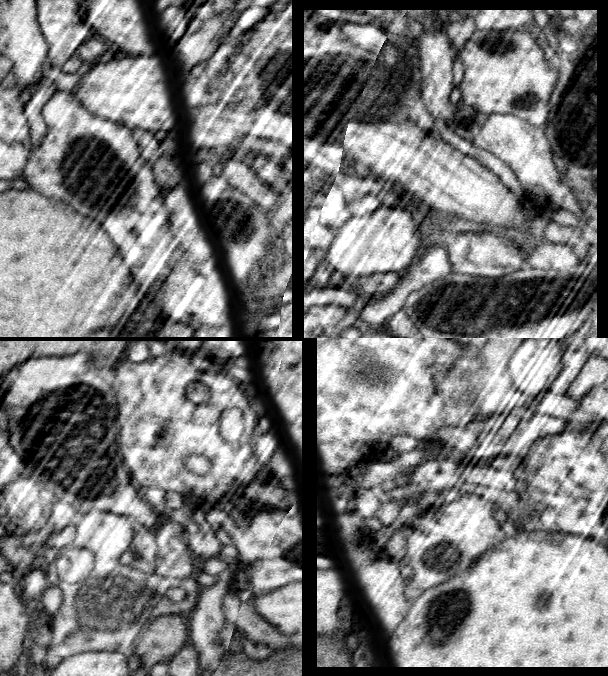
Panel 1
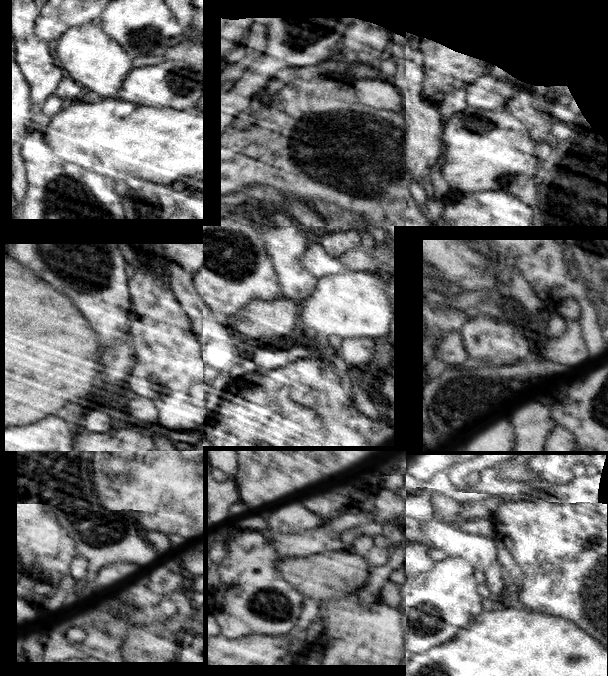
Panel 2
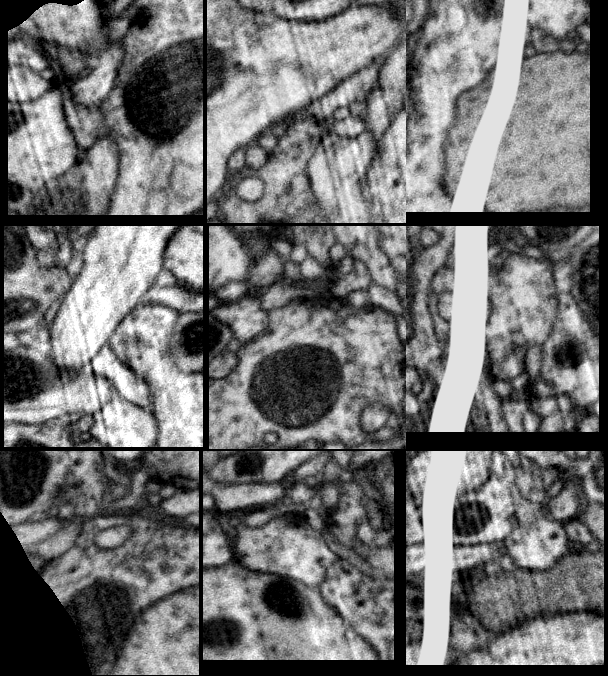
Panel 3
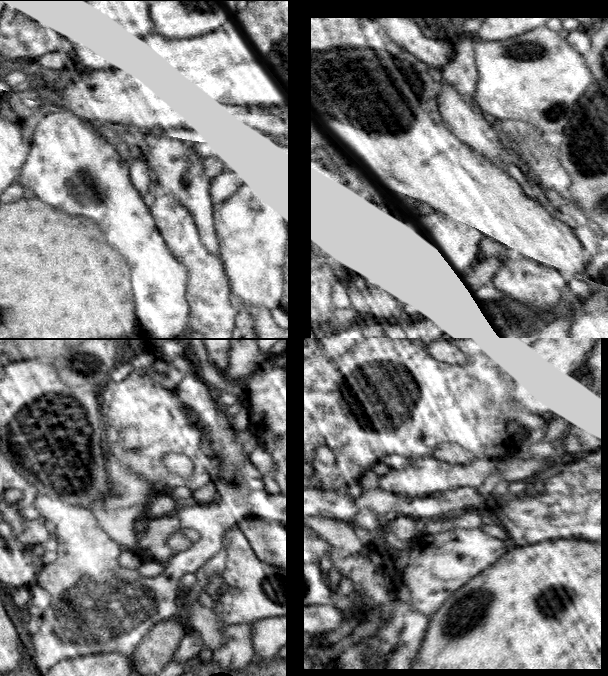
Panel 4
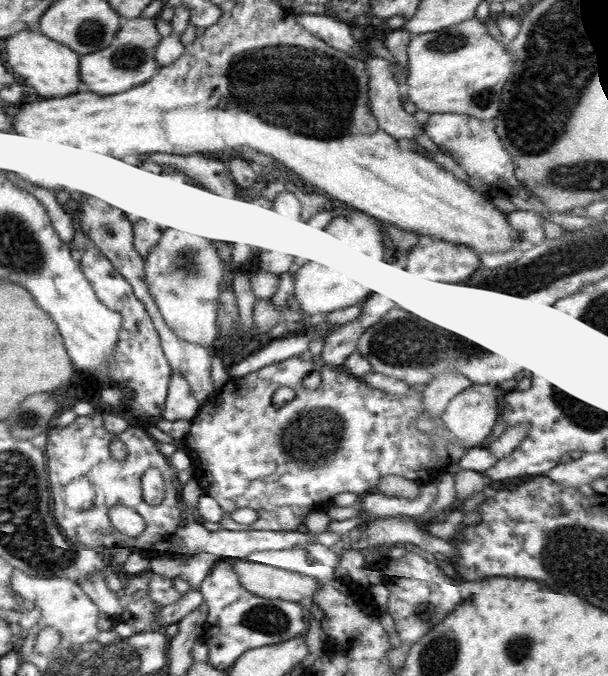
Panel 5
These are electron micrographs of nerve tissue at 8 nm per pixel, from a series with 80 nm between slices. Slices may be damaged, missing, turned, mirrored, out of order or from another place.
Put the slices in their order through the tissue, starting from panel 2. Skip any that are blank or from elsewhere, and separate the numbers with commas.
2, 1, 5, 4, 3

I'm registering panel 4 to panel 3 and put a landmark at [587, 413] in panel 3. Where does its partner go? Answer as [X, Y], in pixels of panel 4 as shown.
[132, 547]

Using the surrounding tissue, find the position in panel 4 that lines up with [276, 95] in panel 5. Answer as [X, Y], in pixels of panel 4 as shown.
[334, 94]

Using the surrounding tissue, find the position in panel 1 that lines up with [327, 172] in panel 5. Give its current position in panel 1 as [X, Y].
[377, 158]

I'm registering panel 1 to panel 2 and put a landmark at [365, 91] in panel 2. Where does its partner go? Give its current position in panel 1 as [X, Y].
[348, 35]

